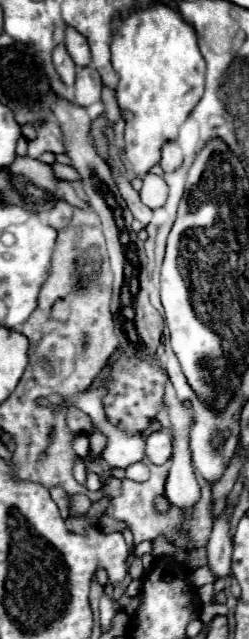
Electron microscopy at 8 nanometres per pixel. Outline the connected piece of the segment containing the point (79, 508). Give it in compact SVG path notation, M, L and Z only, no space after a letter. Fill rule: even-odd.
M86 494L70 496L70 510L72 510L74 516L86 516L88 508L90 508L90 500L88 500Z

